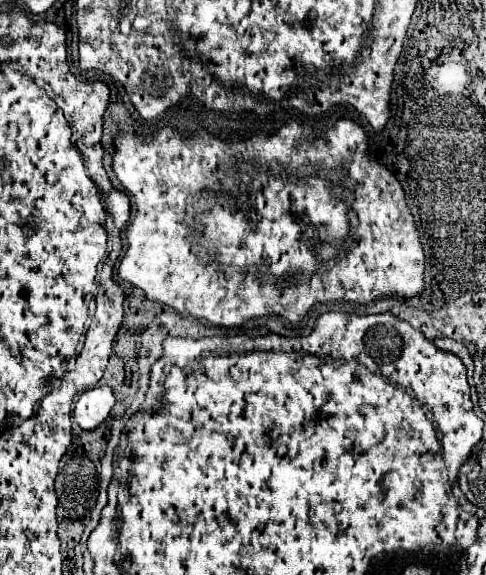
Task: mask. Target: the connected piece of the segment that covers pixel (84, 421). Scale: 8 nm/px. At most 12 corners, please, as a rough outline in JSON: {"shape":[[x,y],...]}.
{"shape":[[97,385],[79,397],[73,415],[93,431],[107,419],[115,395]]}

